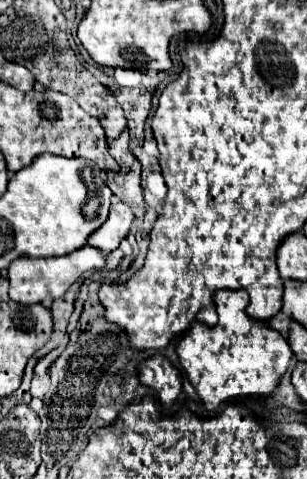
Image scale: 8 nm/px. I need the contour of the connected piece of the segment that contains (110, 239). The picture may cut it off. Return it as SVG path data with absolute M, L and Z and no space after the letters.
M115 201L111 205L111 213L109 213L107 221L103 223L103 227L99 227L95 233L89 235L87 243L91 247L99 249L103 255L107 255L119 247L121 239L127 237L127 233L131 229L131 221L133 221L131 209L123 201Z

